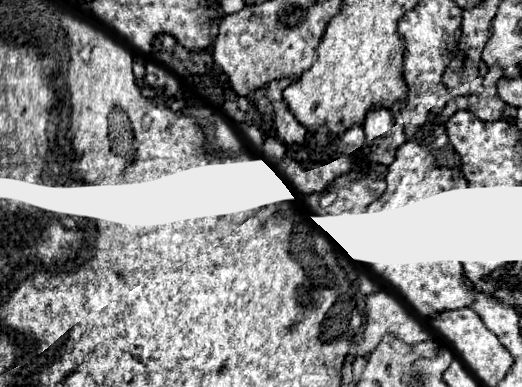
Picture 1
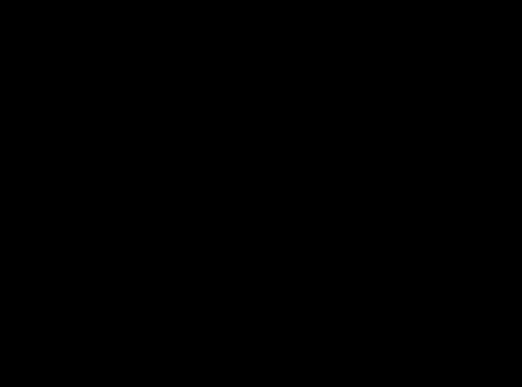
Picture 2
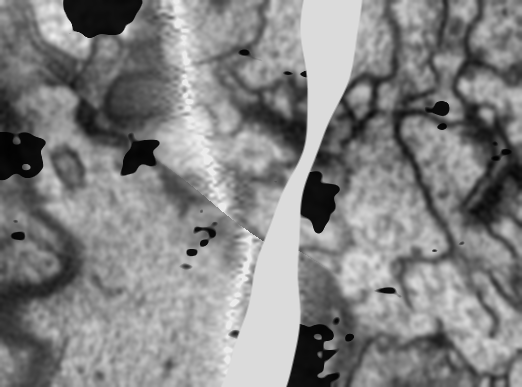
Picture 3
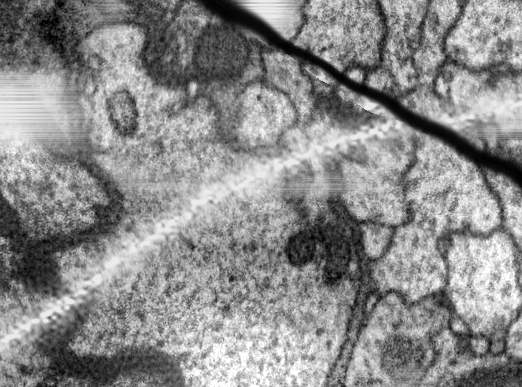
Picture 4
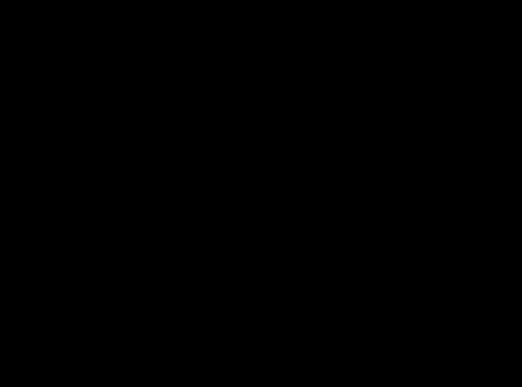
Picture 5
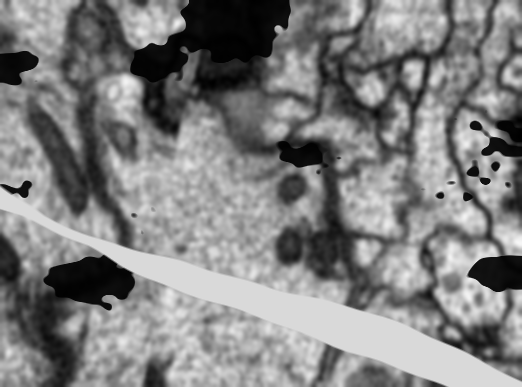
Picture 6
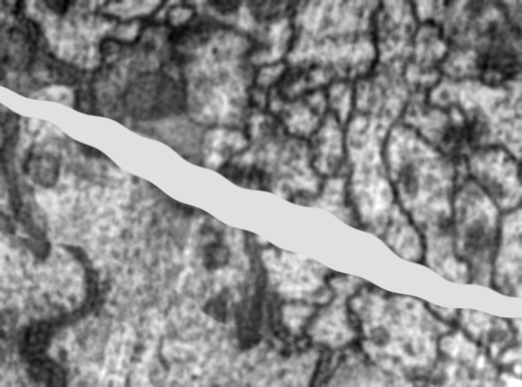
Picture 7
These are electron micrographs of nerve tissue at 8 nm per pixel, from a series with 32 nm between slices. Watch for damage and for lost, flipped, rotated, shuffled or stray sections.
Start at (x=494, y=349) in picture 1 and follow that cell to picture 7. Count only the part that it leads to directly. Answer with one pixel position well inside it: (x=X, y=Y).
(x=400, y=331)

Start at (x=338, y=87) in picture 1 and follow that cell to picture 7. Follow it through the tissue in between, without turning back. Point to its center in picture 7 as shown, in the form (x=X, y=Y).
(x=334, y=26)

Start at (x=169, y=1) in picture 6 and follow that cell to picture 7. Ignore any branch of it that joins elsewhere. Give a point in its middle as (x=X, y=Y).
(x=67, y=16)

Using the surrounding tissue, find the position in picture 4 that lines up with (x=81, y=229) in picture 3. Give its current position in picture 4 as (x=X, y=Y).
(x=123, y=180)

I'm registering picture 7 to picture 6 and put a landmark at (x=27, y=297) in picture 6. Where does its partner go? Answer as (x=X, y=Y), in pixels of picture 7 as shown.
(x=2, y=331)

